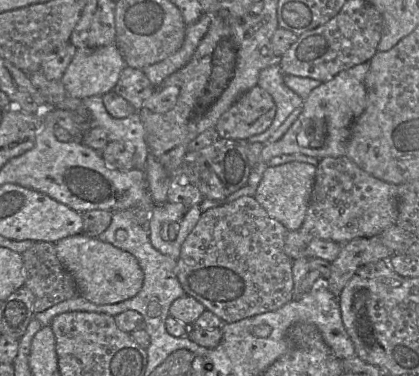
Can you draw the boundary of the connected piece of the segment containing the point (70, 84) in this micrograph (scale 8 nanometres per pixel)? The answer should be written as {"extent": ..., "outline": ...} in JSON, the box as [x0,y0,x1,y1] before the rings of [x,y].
{"extent":[61,45,128,99],"outline":[[[117,45],[79,49],[61,82],[75,98],[84,99],[113,91],[122,70],[128,66]]]}

